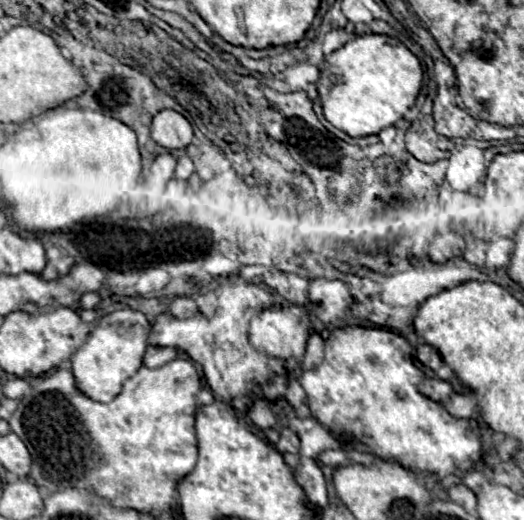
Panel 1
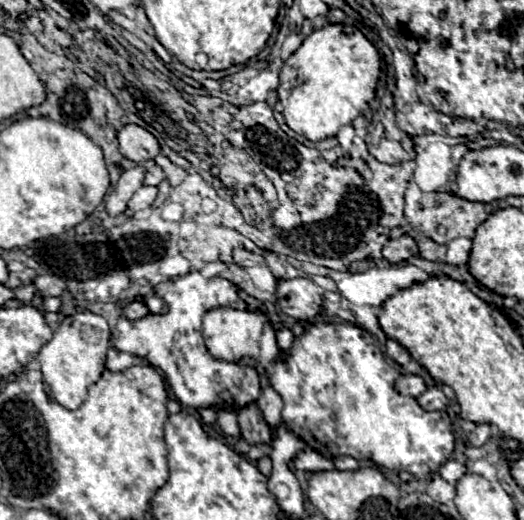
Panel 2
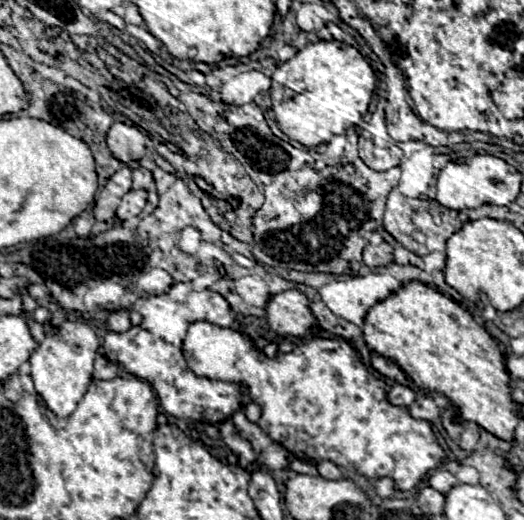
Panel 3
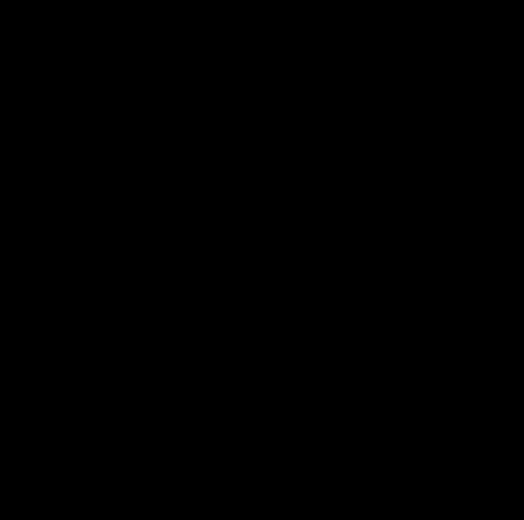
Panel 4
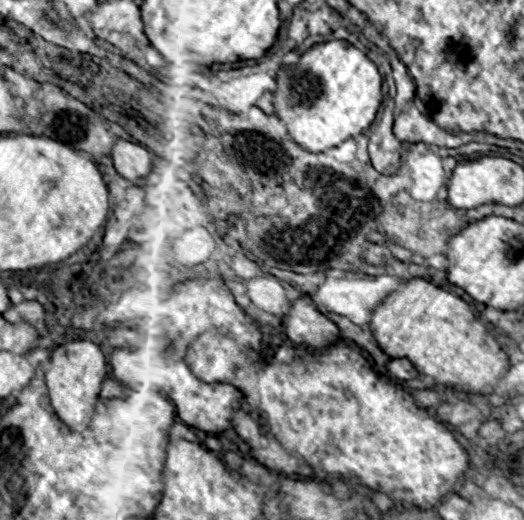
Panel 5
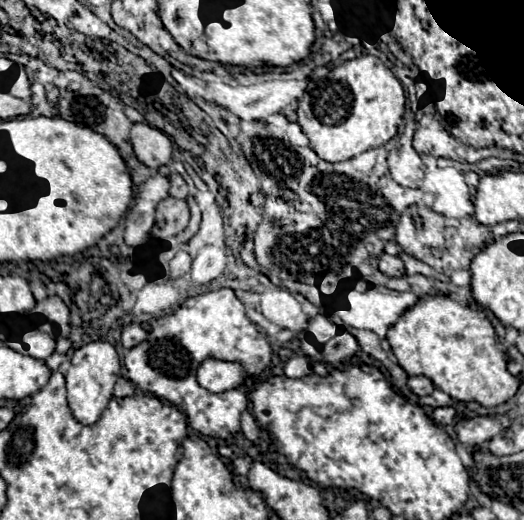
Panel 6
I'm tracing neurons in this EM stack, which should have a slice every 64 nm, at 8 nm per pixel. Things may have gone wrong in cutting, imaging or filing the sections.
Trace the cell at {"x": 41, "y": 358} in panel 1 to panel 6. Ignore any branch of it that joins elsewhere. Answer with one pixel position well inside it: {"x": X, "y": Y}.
{"x": 4, "y": 375}

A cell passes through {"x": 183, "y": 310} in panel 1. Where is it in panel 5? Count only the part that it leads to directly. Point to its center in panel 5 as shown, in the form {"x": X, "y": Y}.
{"x": 124, "y": 338}

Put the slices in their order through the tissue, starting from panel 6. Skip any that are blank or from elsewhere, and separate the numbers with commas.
6, 5, 3, 2, 1

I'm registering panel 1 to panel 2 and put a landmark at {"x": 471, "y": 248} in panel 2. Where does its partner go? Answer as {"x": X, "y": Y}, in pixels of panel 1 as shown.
{"x": 508, "y": 249}

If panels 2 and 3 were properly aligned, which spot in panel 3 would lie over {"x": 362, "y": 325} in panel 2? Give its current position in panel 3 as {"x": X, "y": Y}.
{"x": 347, "y": 337}

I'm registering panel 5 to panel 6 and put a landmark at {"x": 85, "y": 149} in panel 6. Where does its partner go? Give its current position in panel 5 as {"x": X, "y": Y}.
{"x": 69, "y": 166}

